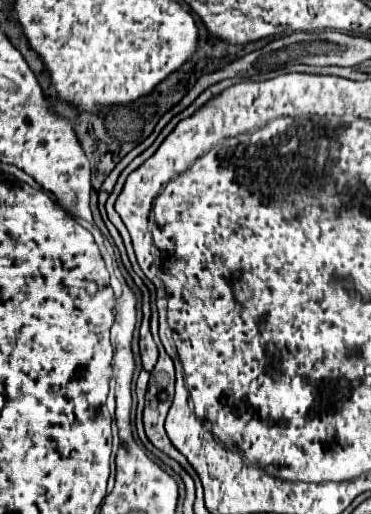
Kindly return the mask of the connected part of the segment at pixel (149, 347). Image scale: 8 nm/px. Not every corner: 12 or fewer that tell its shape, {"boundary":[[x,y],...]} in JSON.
{"boundary":[[141,327],[139,353],[145,371],[157,361],[157,345],[149,327]]}

